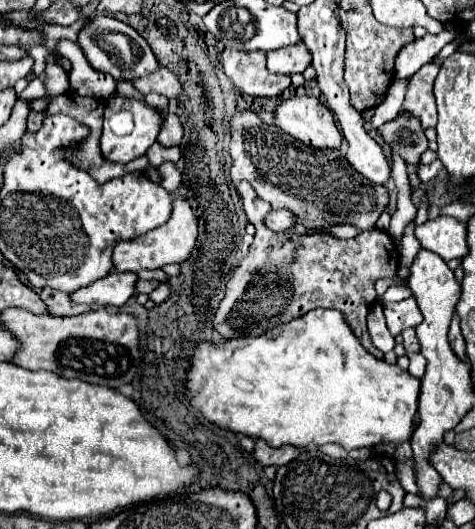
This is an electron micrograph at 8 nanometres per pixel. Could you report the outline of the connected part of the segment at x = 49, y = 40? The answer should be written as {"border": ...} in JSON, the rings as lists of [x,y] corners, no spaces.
{"border":[[[86,17],[78,19],[78,21],[76,21],[74,25],[70,25],[70,27],[62,27],[59,25],[42,26],[41,30],[44,35],[44,41],[42,45],[51,51],[55,51],[57,42],[60,39],[70,39],[70,41],[76,42],[78,31],[80,31],[80,29],[82,29],[82,25],[86,23],[84,19],[86,19]]]}

